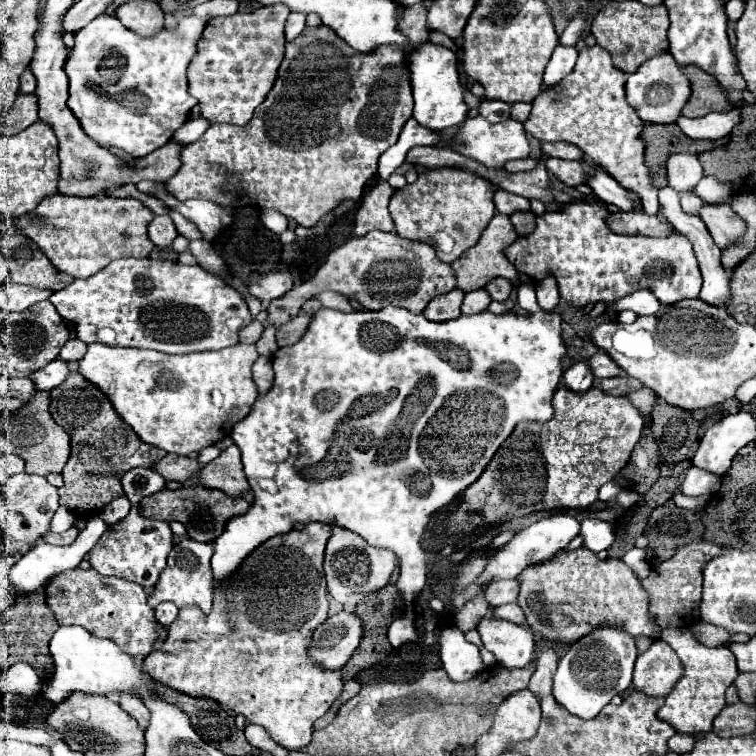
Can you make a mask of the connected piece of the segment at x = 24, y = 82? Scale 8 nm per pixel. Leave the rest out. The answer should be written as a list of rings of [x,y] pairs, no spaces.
[[[26,69],[26,71],[22,73],[22,77],[20,77],[20,91],[22,91],[22,93],[34,93],[34,89],[36,89],[36,79],[34,79],[32,71]]]

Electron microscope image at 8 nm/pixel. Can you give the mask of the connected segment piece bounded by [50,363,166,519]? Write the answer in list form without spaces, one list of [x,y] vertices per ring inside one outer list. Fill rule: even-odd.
[[[70,363],[72,375],[50,391],[50,413],[54,421],[70,435],[72,453],[62,471],[64,485],[58,489],[60,505],[68,507],[76,517],[86,519],[98,515],[110,501],[124,497],[120,479],[134,467],[154,467],[166,453],[138,439],[114,411],[106,395],[76,373],[76,363]]]

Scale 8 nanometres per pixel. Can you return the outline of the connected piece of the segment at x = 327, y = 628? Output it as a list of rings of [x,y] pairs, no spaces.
[[[340,611],[314,631],[308,655],[322,669],[342,669],[358,647],[360,637],[362,621],[350,611]]]

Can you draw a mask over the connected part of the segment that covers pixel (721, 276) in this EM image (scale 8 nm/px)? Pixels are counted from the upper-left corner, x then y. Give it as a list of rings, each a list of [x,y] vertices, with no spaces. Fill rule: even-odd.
[[[662,187],[660,189],[660,209],[664,213],[664,217],[668,219],[668,223],[690,237],[692,245],[694,245],[694,251],[696,251],[696,257],[698,257],[698,263],[700,263],[700,271],[702,271],[702,277],[704,277],[704,285],[702,285],[702,291],[700,291],[700,299],[710,303],[710,305],[726,305],[728,299],[730,299],[730,273],[724,271],[722,263],[720,263],[720,255],[722,255],[722,249],[714,243],[714,239],[710,237],[710,231],[706,229],[706,225],[702,223],[700,217],[696,215],[688,215],[688,213],[682,213],[680,209],[680,195],[670,189],[670,187]]]

